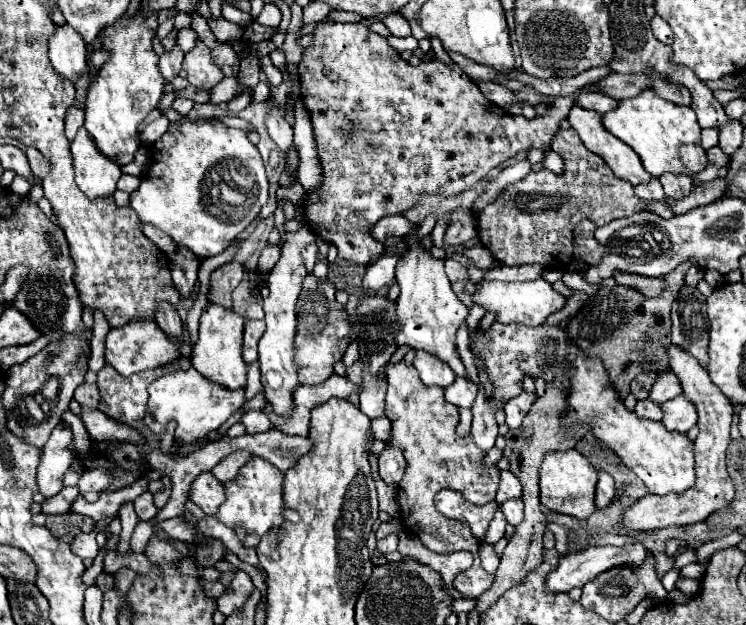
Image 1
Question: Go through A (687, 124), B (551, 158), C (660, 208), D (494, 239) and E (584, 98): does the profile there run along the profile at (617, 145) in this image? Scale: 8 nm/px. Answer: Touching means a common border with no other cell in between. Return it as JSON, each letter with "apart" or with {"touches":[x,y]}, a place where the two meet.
{"A":{"touches":[627,145]},"B":"apart","C":"apart","D":{"touches":[608,166]},"E":{"touches":[589,109]}}

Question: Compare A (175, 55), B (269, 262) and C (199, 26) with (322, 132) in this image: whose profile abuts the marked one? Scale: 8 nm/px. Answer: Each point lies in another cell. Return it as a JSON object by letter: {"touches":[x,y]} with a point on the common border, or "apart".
{"A":"apart","B":"apart","C":"apart"}

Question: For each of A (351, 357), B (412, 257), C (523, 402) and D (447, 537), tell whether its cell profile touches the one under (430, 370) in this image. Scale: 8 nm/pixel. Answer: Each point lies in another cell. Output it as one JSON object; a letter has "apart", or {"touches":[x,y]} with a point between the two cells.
{"A":"apart","B":{"touches":[439,359]},"C":"apart","D":{"touches":[422,381]}}

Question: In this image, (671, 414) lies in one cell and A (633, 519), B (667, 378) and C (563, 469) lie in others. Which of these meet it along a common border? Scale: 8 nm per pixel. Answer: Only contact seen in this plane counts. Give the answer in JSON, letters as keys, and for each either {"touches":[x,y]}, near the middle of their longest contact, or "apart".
{"A":{"touches":[693,405]},"B":{"touches":[671,398]},"C":"apart"}

